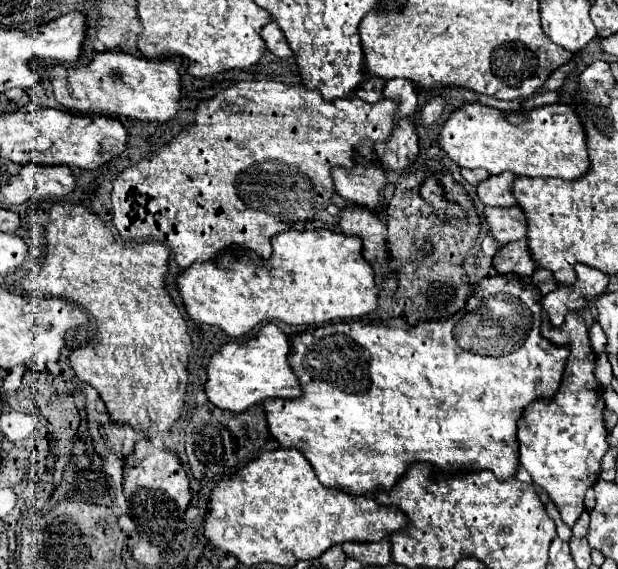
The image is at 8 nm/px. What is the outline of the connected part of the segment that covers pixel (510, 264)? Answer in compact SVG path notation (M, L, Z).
M518 240L500 246L498 254L494 256L494 266L500 274L514 272L510 276L486 276L474 286L472 300L468 300L462 318L450 318L450 320L440 320L440 322L422 322L418 326L406 326L404 320L392 318L386 322L336 322L336 324L326 324L318 328L310 328L306 332L300 332L298 336L292 338L290 346L290 366L296 372L298 380L302 382L302 396L294 400L266 400L264 410L268 418L268 426L272 436L284 446L284 448L296 448L304 456L308 456L308 462L312 464L316 476L320 478L322 484L330 488L342 488L348 494L372 494L378 490L390 490L394 488L402 476L408 472L408 468L414 462L430 462L438 472L442 474L452 474L456 470L490 470L498 476L498 480L510 480L518 472L518 444L516 444L516 432L518 432L518 420L524 412L524 408L530 402L536 400L550 400L562 380L564 364L570 354L568 344L566 346L556 346L550 340L546 340L540 332L528 332L532 328L532 314L540 314L540 292L534 288L526 276L532 276L536 270L536 262L532 260L528 252L528 242Z

